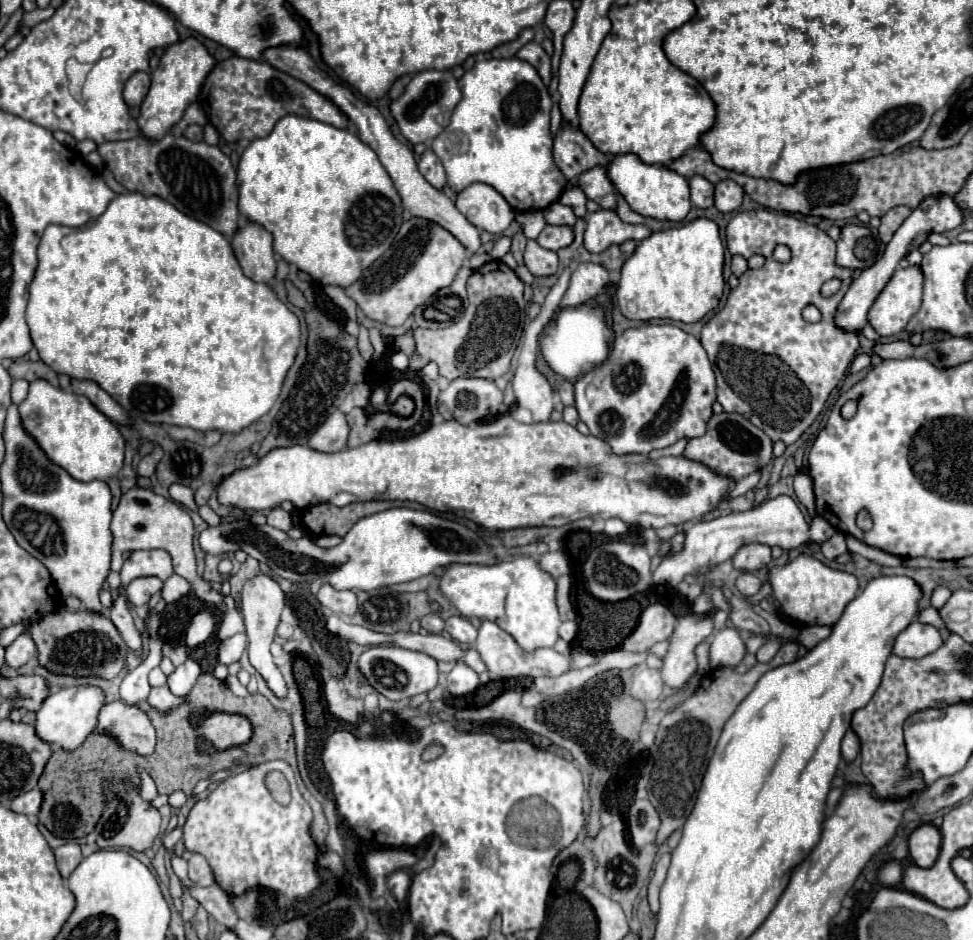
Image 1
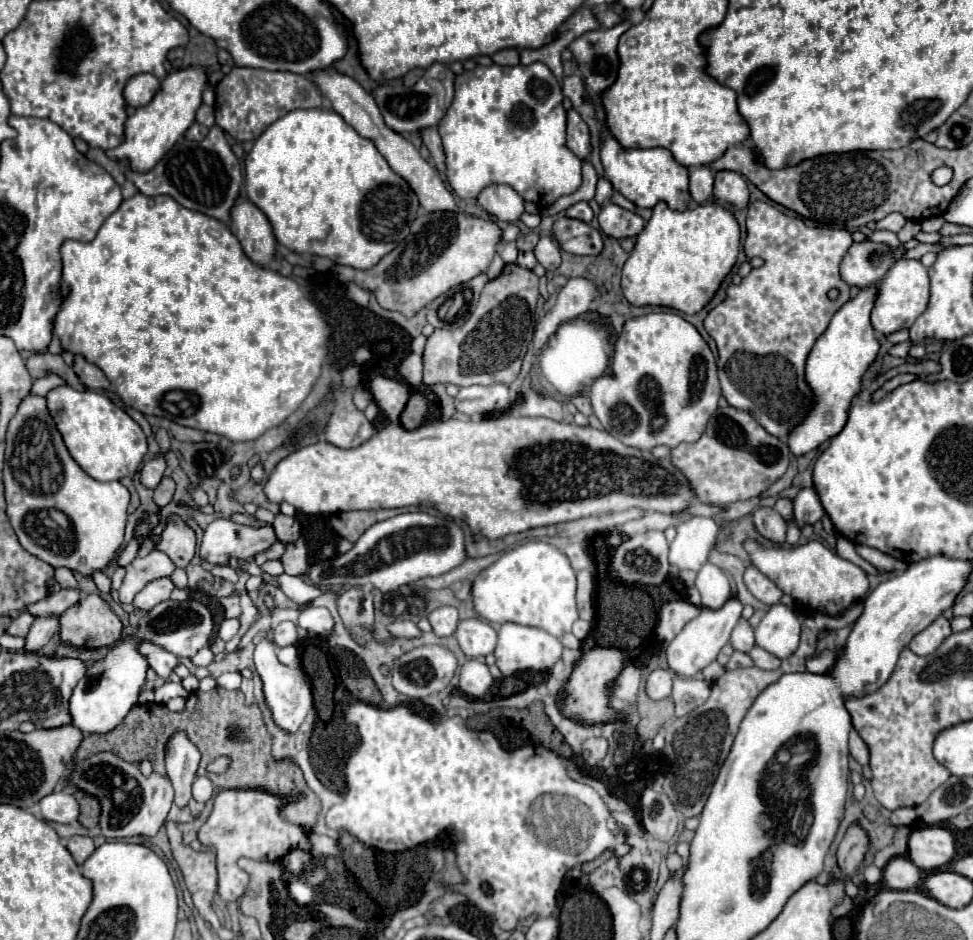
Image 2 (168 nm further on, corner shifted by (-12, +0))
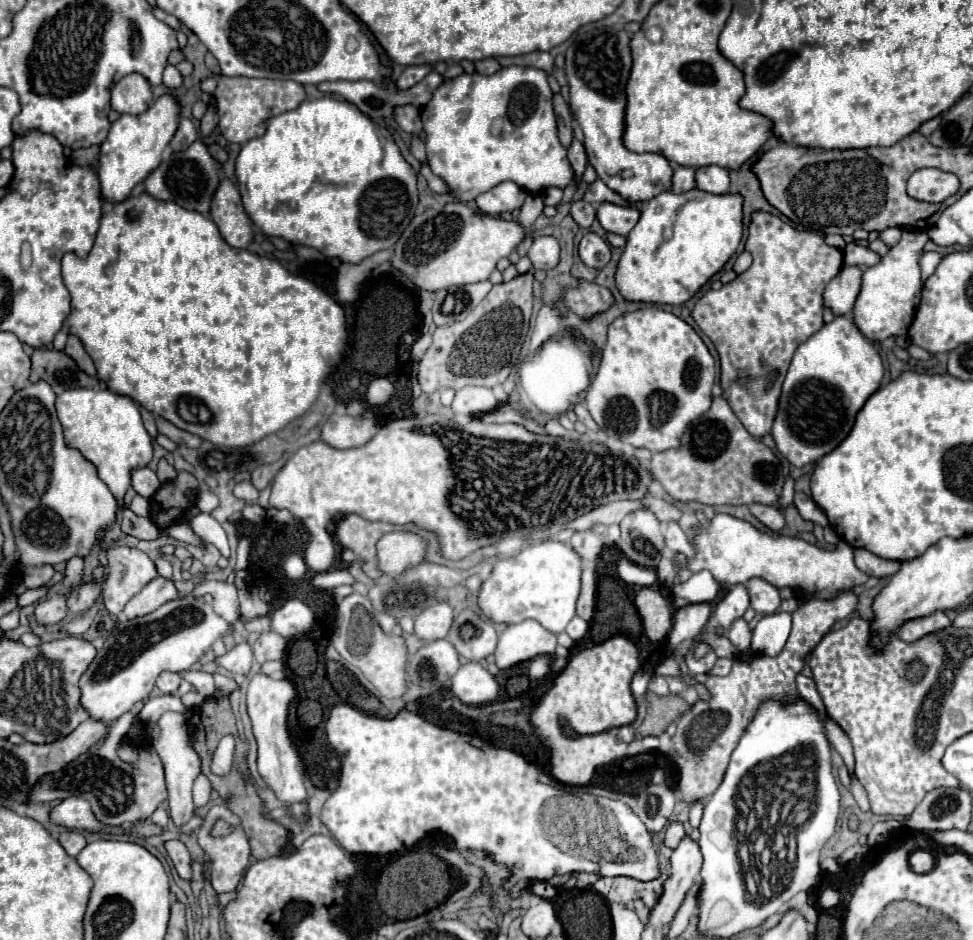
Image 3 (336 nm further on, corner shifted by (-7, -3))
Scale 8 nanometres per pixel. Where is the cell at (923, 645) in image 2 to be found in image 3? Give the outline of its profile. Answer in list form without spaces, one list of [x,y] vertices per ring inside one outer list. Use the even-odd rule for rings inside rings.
[[[936,611],[936,613],[926,615],[926,617],[916,617],[916,619],[904,621],[904,623],[898,627],[896,635],[898,635],[900,639],[904,639],[904,641],[916,641],[916,639],[920,639],[920,637],[932,633],[932,631],[944,629],[944,627],[948,627],[948,625],[950,625],[950,619],[946,617],[946,613],[944,613],[944,611]]]

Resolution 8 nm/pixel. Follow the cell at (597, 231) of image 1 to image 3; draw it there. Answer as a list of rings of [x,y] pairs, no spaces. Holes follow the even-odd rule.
[[[602,203],[598,207],[598,221],[600,225],[610,231],[626,237],[632,227],[638,223],[640,211],[636,207],[620,207],[614,203]]]

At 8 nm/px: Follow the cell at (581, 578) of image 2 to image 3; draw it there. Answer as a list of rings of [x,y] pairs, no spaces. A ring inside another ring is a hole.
[[[586,567],[582,571],[582,591],[578,597],[578,617],[590,621],[594,615],[594,601],[596,601],[596,569]]]

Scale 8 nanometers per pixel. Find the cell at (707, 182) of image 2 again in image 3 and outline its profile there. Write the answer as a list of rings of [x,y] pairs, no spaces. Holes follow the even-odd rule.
[[[674,167],[672,173],[672,191],[680,193],[680,191],[690,191],[692,187],[696,187],[696,179],[694,179],[694,169],[692,167]]]

